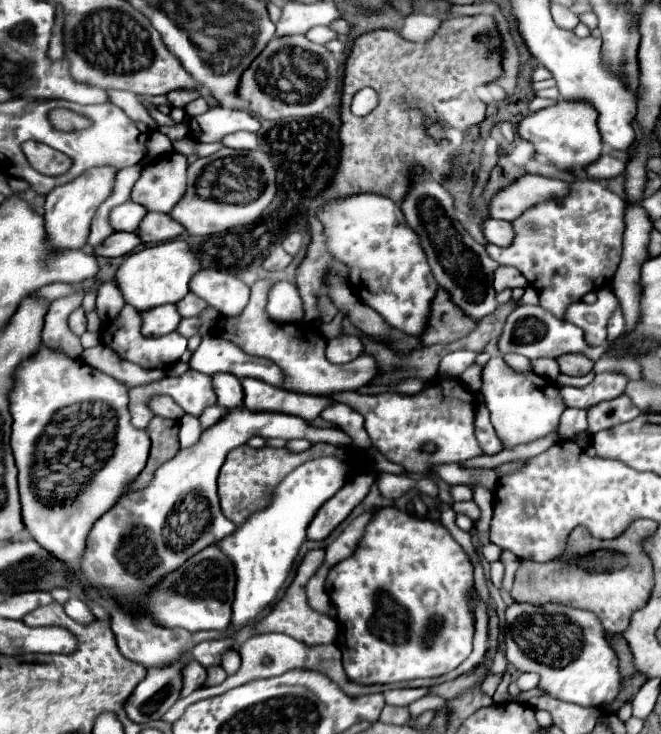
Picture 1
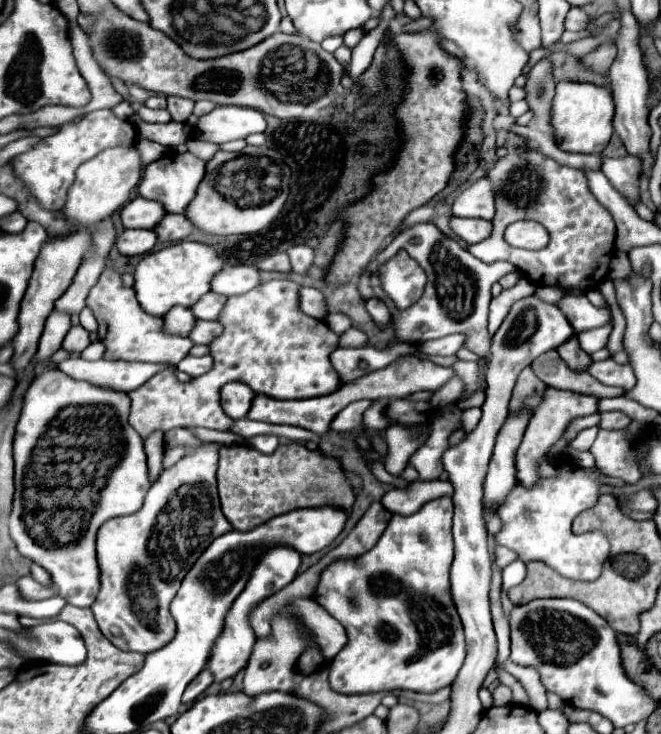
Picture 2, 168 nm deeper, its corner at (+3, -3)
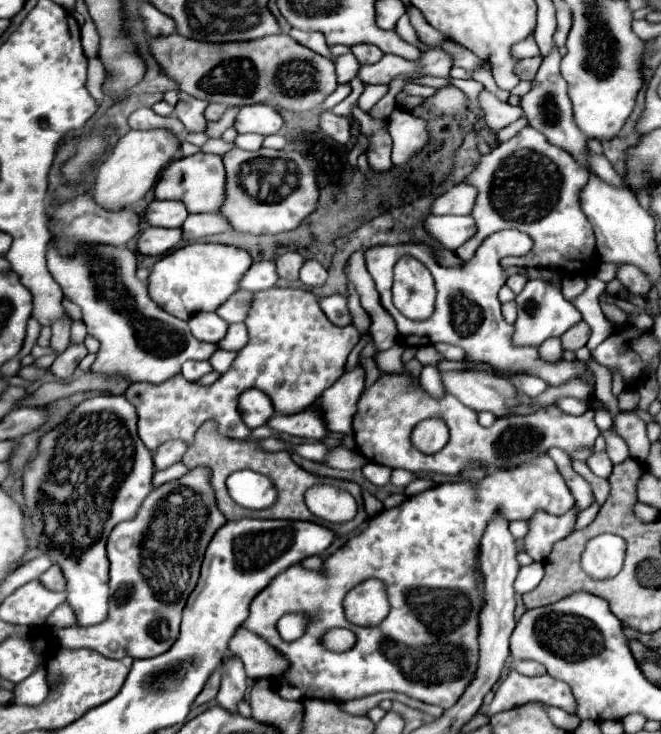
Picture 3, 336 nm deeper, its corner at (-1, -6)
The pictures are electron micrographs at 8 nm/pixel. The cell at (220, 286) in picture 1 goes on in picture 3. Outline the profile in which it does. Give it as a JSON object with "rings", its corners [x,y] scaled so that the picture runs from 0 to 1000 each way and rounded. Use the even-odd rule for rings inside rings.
{"rings":[[[383,357],[383,362],[371,371],[371,376],[362,381],[362,395],[377,395],[377,398],[392,398],[413,392],[419,384],[419,371],[416,371],[416,357]]]}

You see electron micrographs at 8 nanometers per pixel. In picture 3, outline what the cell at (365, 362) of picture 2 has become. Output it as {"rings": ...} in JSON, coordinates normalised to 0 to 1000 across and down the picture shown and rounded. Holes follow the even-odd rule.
{"rings":[[[537,499],[534,504],[519,507],[513,518],[483,540],[480,550],[492,556],[492,575],[498,578],[498,591],[534,594],[531,567],[537,561],[537,550],[549,529],[552,529],[552,501]]]}

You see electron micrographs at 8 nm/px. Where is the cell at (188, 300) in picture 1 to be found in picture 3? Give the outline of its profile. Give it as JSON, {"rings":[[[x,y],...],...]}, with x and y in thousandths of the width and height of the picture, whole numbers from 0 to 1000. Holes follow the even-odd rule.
{"rings":[[[359,395],[340,414],[334,414],[334,420],[325,422],[325,428],[328,428],[331,433],[337,433],[343,441],[368,439],[371,431],[374,431],[380,406],[383,406],[383,398],[362,398],[362,395]]]}

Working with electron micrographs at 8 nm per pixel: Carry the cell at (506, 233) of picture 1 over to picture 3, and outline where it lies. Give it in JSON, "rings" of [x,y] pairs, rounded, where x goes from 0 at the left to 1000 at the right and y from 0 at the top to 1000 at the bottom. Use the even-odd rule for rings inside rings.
{"rings":[[[649,294],[640,308],[676,341],[691,341],[722,316],[719,300],[713,294]]]}

